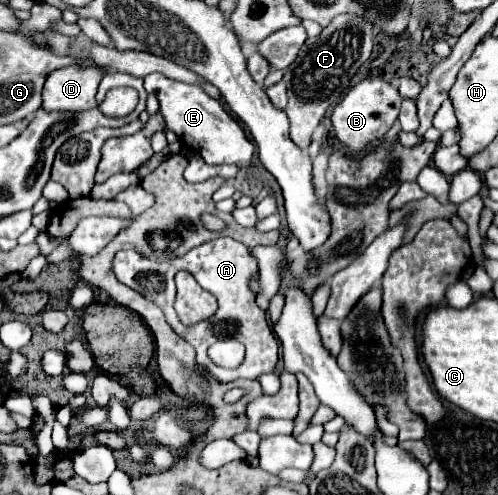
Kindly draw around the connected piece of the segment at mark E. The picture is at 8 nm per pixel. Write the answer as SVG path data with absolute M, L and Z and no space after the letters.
M160 73L144 77L144 89L154 91L160 101L160 113L166 121L166 129L174 131L184 147L194 149L208 165L234 163L238 169L250 169L254 157L254 143L246 137L242 125L222 107L222 103L206 95L198 85L168 79Z

